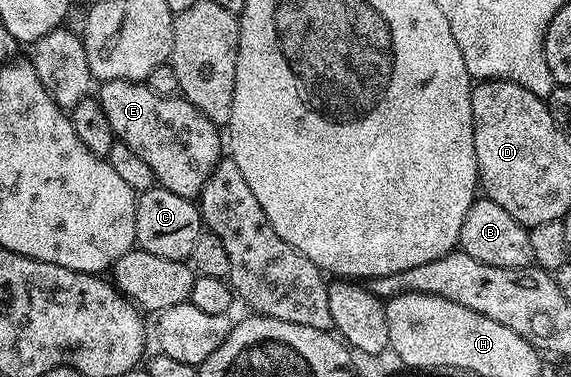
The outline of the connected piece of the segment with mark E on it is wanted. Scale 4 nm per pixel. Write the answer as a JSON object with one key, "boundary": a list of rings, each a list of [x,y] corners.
{"boundary":[[[106,80],[99,88],[102,114],[106,114],[106,122],[110,122],[113,137],[130,146],[130,150],[152,168],[156,184],[170,190],[170,194],[182,194],[187,200],[199,197],[222,159],[218,125],[210,122],[210,118],[183,95],[163,96],[147,82]]]}

